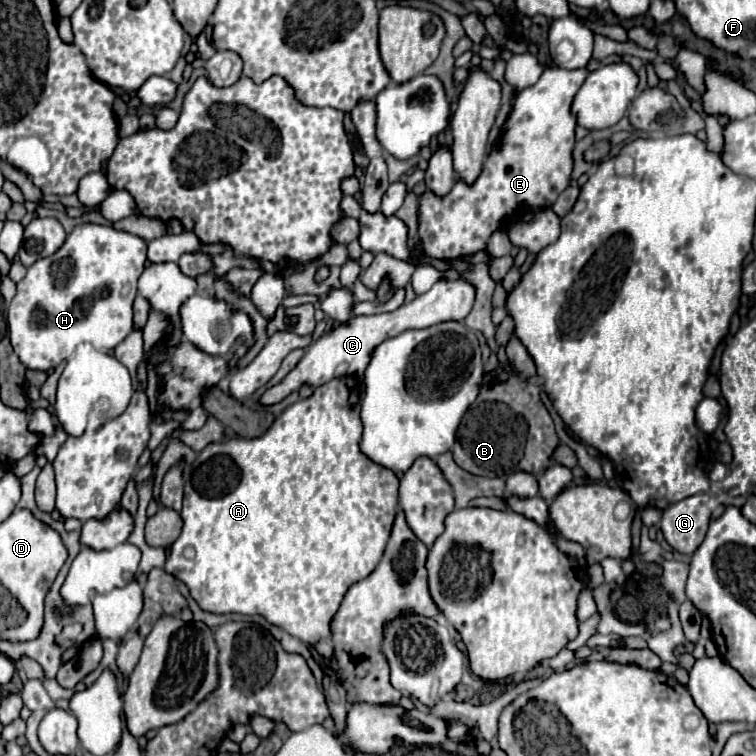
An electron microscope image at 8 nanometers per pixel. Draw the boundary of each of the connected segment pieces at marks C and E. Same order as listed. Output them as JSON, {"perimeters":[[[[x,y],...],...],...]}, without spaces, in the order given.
{"perimeters":[[[[439,279],[427,293],[417,295],[411,303],[405,303],[391,313],[357,315],[345,323],[337,323],[337,327],[323,333],[317,341],[313,341],[305,349],[305,355],[299,359],[299,363],[287,373],[287,377],[283,381],[269,387],[259,397],[259,403],[263,407],[275,405],[275,403],[283,401],[287,395],[291,395],[293,391],[299,391],[301,385],[309,385],[315,389],[335,377],[353,375],[361,381],[363,373],[373,357],[375,347],[381,345],[385,339],[395,337],[407,329],[425,329],[425,327],[431,327],[431,325],[437,325],[443,321],[463,321],[467,317],[467,313],[471,311],[473,301],[475,301],[475,289],[465,279]]],[[[547,67],[539,81],[527,89],[523,89],[515,103],[513,109],[503,123],[499,131],[499,147],[495,145],[485,163],[481,175],[473,183],[465,183],[463,179],[457,179],[453,189],[439,197],[433,191],[425,191],[419,195],[419,207],[417,207],[417,223],[419,223],[419,239],[421,239],[421,249],[427,257],[431,259],[441,259],[441,261],[453,261],[461,259],[467,255],[475,255],[479,251],[487,249],[489,237],[505,227],[507,219],[519,221],[523,207],[525,211],[541,211],[545,207],[551,207],[559,193],[569,187],[571,181],[571,171],[573,171],[573,147],[575,147],[575,117],[571,115],[571,103],[579,87],[583,85],[587,77],[587,69],[577,69],[577,71],[567,71],[559,67]]]]}

